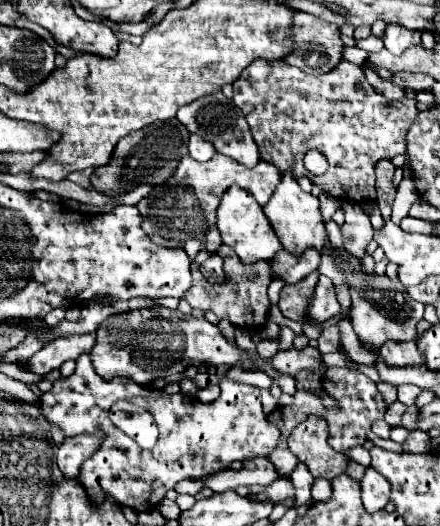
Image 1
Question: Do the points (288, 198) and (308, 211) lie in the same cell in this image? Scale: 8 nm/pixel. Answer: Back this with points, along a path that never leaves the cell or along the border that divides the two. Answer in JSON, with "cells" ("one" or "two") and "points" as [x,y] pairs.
{"cells":"one","points":[[297,210]]}

